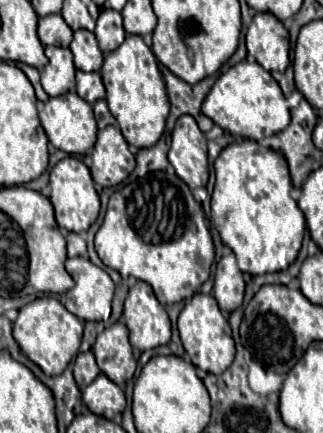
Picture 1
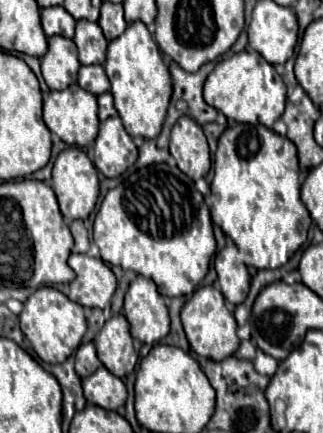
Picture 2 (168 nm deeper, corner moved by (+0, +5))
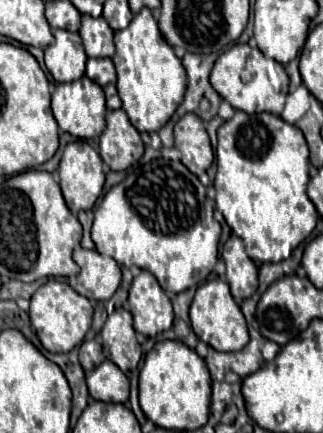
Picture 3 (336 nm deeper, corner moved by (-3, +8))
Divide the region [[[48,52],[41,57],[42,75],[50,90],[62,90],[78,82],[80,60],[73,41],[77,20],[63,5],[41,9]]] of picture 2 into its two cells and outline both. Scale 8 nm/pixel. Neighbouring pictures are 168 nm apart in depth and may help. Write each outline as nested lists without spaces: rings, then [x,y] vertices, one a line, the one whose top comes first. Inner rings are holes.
[[[56,5],[41,9],[41,24],[47,38],[53,35],[74,38],[77,20],[74,20],[63,5]]]
[[[47,38],[48,52],[41,57],[42,75],[50,90],[62,90],[78,82],[80,60],[73,38]]]

